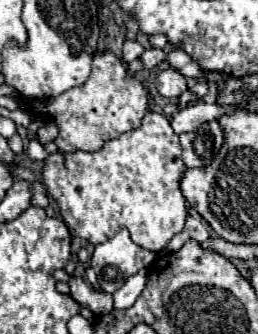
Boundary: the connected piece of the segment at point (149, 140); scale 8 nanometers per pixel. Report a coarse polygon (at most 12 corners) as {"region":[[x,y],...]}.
{"region":[[148,112],[100,152],[56,152],[44,186],[90,244],[152,252],[186,222],[184,162]]}

